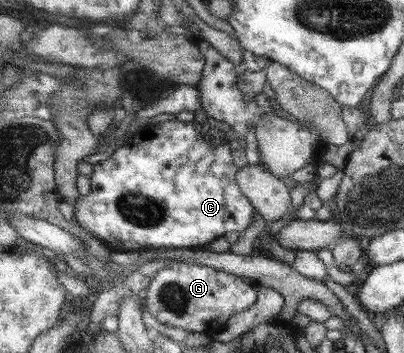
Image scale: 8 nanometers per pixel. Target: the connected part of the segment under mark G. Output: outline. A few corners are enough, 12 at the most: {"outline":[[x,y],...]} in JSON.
{"outline":[[170,261],[144,291],[161,324],[221,332],[257,302],[243,277]]}

